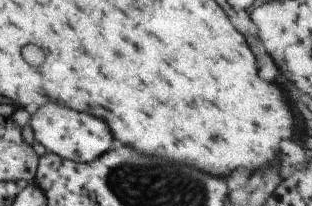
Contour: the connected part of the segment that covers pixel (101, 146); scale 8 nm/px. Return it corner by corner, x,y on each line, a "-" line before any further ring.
57,104
41,106
31,115
29,124
33,129
34,140
41,143
50,153
76,163
88,163
109,150
109,128
103,120
63,108

